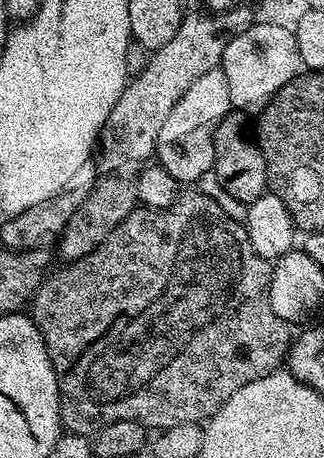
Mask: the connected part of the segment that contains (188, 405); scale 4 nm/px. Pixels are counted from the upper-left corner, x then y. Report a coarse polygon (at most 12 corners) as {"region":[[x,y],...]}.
{"region":[[193,190],[30,301],[60,422],[200,424],[285,363],[273,265]]}

